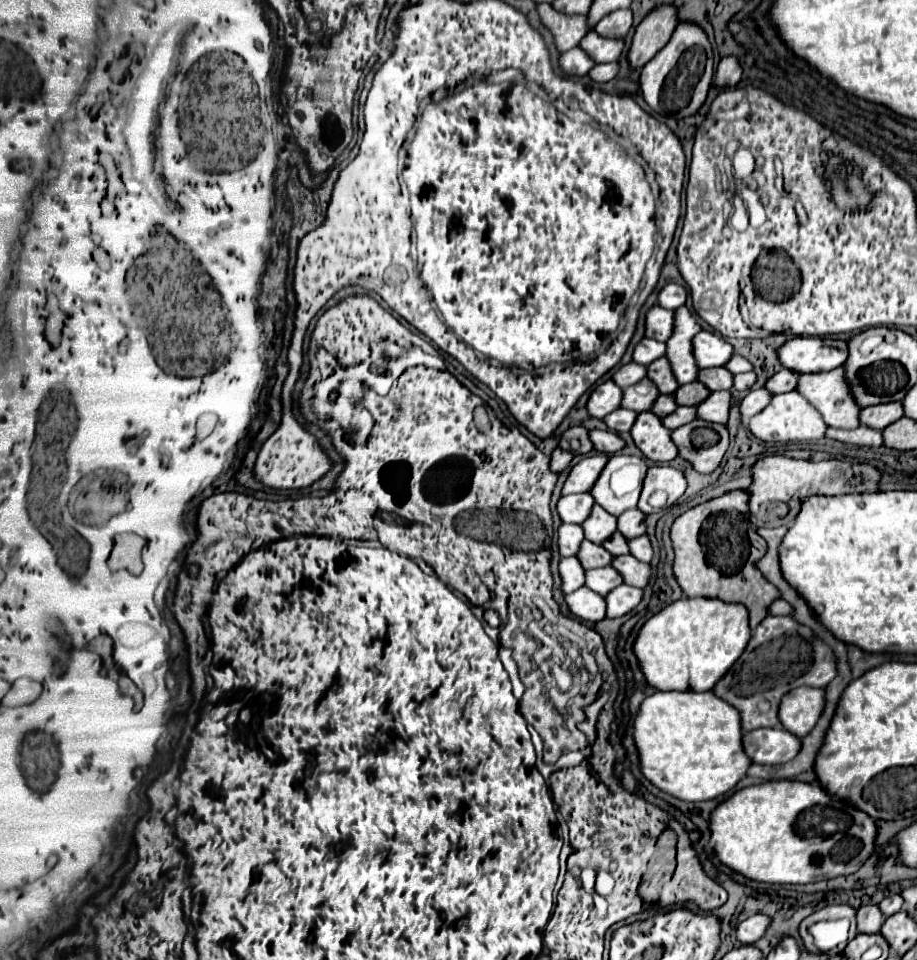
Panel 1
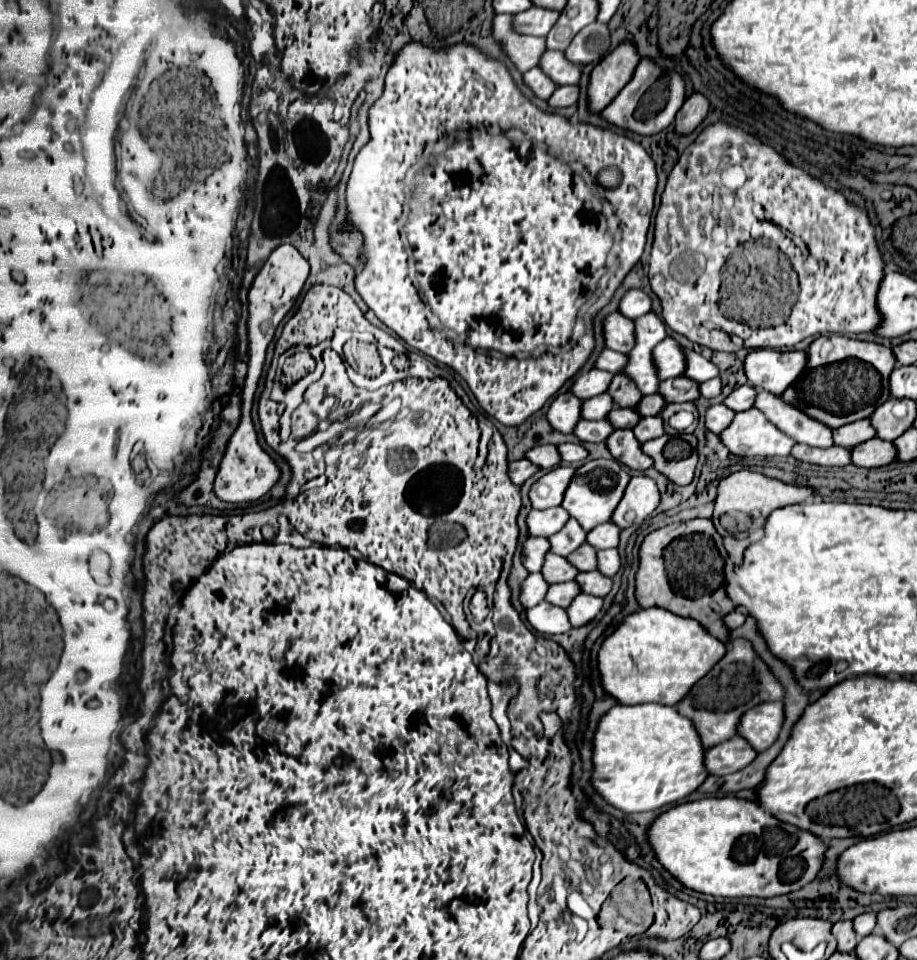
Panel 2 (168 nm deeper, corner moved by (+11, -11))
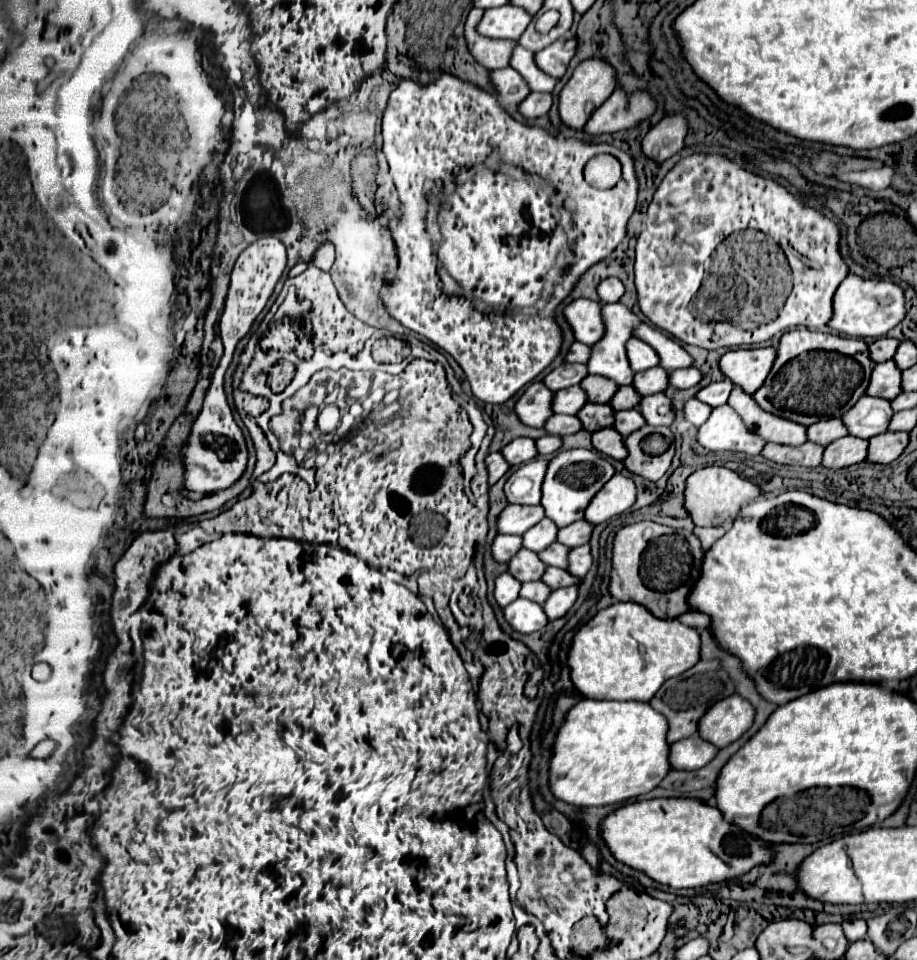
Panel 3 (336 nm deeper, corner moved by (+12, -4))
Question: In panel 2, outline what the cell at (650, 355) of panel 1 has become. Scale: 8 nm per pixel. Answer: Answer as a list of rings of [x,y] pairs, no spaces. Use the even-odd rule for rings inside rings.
[[[602,350],[594,362],[594,368],[600,368],[600,370],[608,370],[612,374],[618,374],[622,364],[626,364],[626,356],[624,354],[618,354],[614,350]]]

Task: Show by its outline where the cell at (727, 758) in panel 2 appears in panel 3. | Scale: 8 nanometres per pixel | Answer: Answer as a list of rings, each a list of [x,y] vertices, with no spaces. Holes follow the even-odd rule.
[[[693,735],[671,745],[671,765],[673,769],[687,769],[687,771],[701,769],[709,761],[713,761],[717,753],[719,749],[715,745],[709,745],[709,741],[701,739],[699,735]]]

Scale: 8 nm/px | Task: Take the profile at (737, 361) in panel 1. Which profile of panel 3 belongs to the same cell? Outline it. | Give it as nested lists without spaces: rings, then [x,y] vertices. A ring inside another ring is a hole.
[[[639,325],[633,333],[635,337],[643,339],[645,343],[649,343],[661,357],[661,367],[665,367],[667,371],[673,369],[687,369],[693,367],[693,357],[683,349],[681,343],[673,341],[669,335],[665,335],[661,329],[653,327],[653,325]]]

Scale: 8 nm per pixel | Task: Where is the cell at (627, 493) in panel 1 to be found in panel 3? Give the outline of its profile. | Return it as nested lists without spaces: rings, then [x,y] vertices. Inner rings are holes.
[[[571,449],[561,451],[555,459],[551,459],[545,481],[543,481],[543,499],[541,505],[549,519],[553,519],[559,527],[565,527],[577,519],[581,519],[581,509],[589,505],[589,501],[599,493],[601,485],[615,475],[615,467],[609,457],[597,453],[595,449]]]

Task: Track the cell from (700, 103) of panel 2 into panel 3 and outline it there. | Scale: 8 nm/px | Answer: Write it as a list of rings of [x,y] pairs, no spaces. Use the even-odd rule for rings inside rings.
[[[671,113],[661,119],[643,139],[643,153],[655,161],[665,161],[675,155],[689,133],[689,121],[683,113]]]

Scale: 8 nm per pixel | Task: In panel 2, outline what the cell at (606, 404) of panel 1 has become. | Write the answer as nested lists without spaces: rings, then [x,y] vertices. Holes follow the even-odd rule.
[[[570,392],[558,394],[548,406],[548,412],[546,412],[548,424],[562,434],[570,434],[574,430],[574,424],[580,420],[578,404],[582,404],[582,402],[576,396],[572,396]]]

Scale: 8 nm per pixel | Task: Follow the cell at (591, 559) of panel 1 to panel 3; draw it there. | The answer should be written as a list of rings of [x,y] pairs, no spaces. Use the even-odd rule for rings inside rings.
[[[521,549],[509,561],[509,573],[513,577],[517,577],[519,581],[539,581],[543,577],[545,569],[547,569],[547,565],[531,549]]]

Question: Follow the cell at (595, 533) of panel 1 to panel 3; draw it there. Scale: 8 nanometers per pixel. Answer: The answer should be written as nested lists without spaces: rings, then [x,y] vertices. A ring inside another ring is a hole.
[[[543,519],[541,523],[537,523],[533,529],[529,529],[523,535],[523,547],[531,549],[531,551],[541,551],[547,549],[549,545],[553,545],[557,541],[557,525],[553,525],[553,521]]]

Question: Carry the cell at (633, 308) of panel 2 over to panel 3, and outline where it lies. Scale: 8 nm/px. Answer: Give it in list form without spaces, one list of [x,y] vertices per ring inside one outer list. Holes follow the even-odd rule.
[[[609,277],[599,283],[597,293],[603,303],[619,303],[621,297],[625,295],[625,285],[617,277]]]

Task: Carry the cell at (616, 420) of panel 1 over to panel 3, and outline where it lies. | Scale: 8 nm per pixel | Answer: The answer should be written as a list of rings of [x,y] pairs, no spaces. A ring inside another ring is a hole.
[[[553,415],[547,423],[545,429],[551,435],[571,435],[571,433],[579,433],[583,429],[583,423],[575,417],[575,415]]]

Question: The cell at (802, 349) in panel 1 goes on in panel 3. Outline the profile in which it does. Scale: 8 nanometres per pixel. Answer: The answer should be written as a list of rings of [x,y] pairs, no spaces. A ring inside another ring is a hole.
[[[753,347],[753,349],[735,349],[727,351],[721,357],[721,371],[735,385],[741,385],[747,393],[755,393],[769,377],[773,361],[777,357],[775,347]]]

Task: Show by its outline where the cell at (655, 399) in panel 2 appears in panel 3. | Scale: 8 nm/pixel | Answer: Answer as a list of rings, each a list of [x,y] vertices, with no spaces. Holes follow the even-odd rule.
[[[621,387],[615,397],[609,401],[609,405],[613,405],[617,411],[619,409],[635,409],[641,403],[641,395],[637,395],[637,391],[633,387]]]

